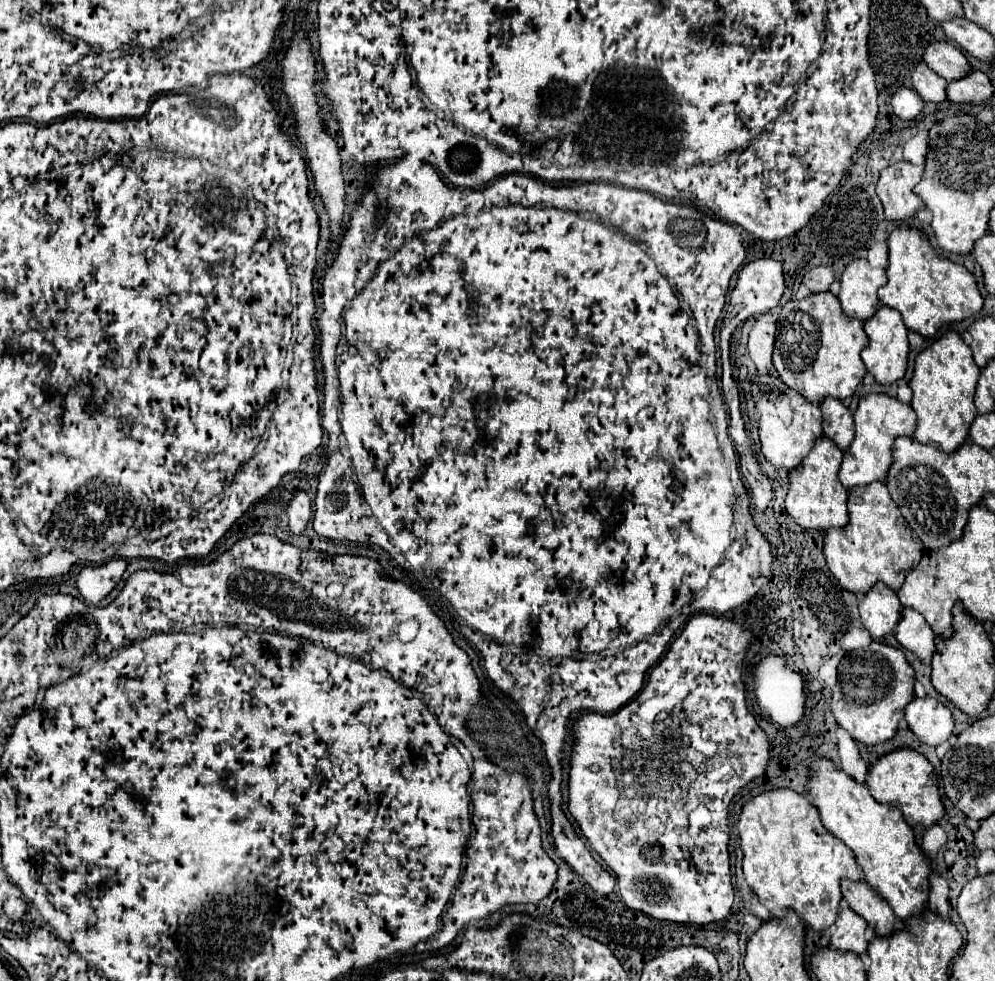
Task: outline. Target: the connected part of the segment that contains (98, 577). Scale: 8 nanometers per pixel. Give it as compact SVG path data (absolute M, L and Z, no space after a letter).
M111 559L107 565L99 567L83 567L77 577L77 589L85 603L97 605L101 603L121 581L127 569L127 561Z

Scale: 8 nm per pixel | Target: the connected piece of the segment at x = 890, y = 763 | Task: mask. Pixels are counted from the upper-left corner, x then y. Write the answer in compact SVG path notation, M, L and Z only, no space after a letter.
M897 749L893 753L881 757L877 761L877 765L869 769L865 783L875 801L901 809L905 815L905 821L911 827L915 827L915 825L931 827L945 813L941 797L939 797L937 775L933 771L933 765L913 749Z

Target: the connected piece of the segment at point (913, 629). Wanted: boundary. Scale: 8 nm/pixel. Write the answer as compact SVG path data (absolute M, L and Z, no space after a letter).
M903 609L903 619L895 629L895 637L903 645L903 649L915 653L921 663L931 663L931 657L935 653L935 633L931 631L931 627L927 627L925 619L917 611Z

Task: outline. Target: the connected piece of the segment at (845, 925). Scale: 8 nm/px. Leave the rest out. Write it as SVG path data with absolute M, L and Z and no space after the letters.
M845 903L841 905L839 917L833 927L833 937L831 937L831 947L837 951L851 951L857 953L859 957L865 955L869 941L871 941L871 931L863 919L859 919Z

